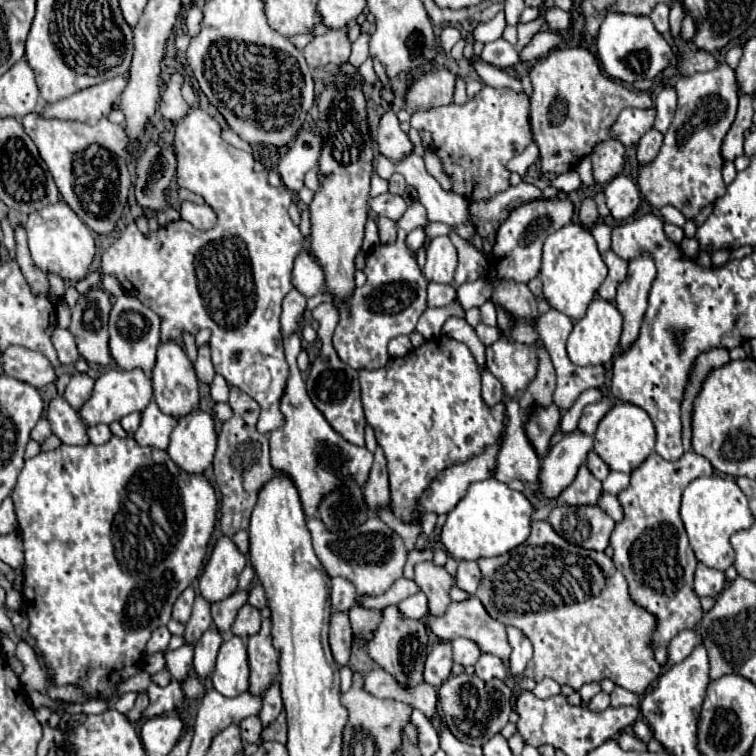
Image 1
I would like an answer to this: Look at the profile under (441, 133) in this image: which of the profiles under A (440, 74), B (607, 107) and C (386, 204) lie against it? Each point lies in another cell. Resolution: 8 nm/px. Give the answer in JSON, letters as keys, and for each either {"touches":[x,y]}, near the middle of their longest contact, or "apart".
{"A":{"touches":[432,107]},"B":{"touches":[530,130]},"C":"apart"}

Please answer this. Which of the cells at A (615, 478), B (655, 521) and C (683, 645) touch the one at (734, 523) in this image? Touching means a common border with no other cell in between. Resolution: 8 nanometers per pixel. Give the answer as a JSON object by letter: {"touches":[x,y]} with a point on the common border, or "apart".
{"A":"apart","B":{"touches":[682,520]},"C":"apart"}

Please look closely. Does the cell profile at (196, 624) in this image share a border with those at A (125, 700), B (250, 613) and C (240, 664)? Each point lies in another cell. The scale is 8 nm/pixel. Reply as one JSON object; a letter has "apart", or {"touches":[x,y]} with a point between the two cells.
{"A":"apart","B":"apart","C":"apart"}

